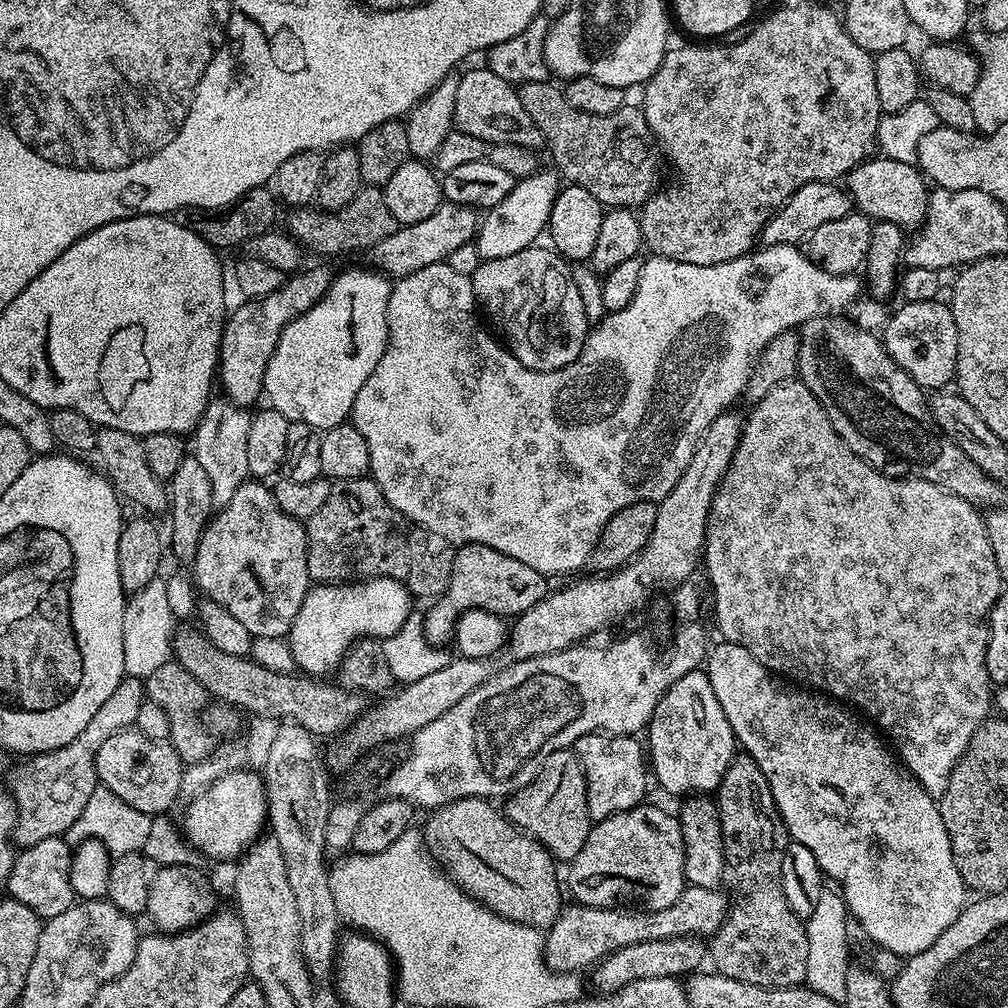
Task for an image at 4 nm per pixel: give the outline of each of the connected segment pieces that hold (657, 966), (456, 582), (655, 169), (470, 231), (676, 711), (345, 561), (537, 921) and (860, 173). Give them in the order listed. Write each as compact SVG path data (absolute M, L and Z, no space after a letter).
M675 936L669 940L655 940L654 942L638 942L634 946L619 948L610 956L605 956L599 964L595 965L591 973L592 984L597 993L607 994L622 990L630 982L640 978L666 978L675 976L684 978L693 970L699 969L700 963L706 960L706 948L699 939L690 936Z
M461 544L455 549L456 557L450 574L450 586L443 596L431 605L423 617L424 633L430 643L444 646L453 639L456 619L466 610L477 608L496 616L515 618L530 610L549 591L549 581L538 570L530 570L526 562L502 554L481 544Z
M551 79L526 82L519 85L518 91L522 106L526 106L526 114L530 114L530 118L534 118L534 126L542 130L546 152L552 155L552 160L556 163L553 164L555 171L559 172L568 184L577 184L590 190L590 194L594 194L594 198L598 198L598 202L604 205L605 209L639 209L657 191L660 160L662 164L661 153L643 111L639 107L625 106L614 110L614 114L586 114L586 110L574 110L574 106L566 102L563 87L559 83L552 83L556 82Z
M441 202L438 210L430 214L430 218L422 218L417 224L397 226L382 242L371 249L370 256L376 259L375 267L389 278L399 278L414 274L414 270L422 270L425 266L443 264L454 250L473 243L478 227L477 209L461 204Z
M704 670L682 674L678 682L668 687L666 694L662 694L654 714L648 720L647 736L646 756L650 761L650 772L655 783L657 780L670 795L680 796L679 798L687 798L693 794L715 793L733 756L738 752L734 730L730 722L726 722L726 714L722 714L722 706L714 694L714 686L710 686L710 678Z
M371 478L338 480L332 484L326 502L306 522L308 529L308 579L312 582L348 582L353 578L394 578L404 580L410 570L409 525L404 515L382 494Z
M462 798L461 800L455 800L450 802L446 806L435 809L431 813L432 816L425 822L424 828L422 827L422 835L424 843L428 845L428 850L431 852L433 858L436 859L437 864L447 872L448 876L463 890L468 896L473 896L480 904L485 904L492 912L496 912L502 918L507 920L513 920L519 924L525 924L531 928L538 928L541 930L547 930L552 927L553 922L560 917L562 911L562 903L560 904L560 884L562 888L562 880L556 877L556 868L558 868L557 861L552 859L551 852L547 848L540 845L539 842L533 840L528 833L523 832L517 824L513 824L508 819L507 815L503 811L500 812L496 809L497 805L488 800L479 800L478 798Z
M869 158L847 174L846 191L852 197L855 211L861 212L873 222L885 220L905 230L919 229L928 213L930 188L925 177L915 163L879 159Z

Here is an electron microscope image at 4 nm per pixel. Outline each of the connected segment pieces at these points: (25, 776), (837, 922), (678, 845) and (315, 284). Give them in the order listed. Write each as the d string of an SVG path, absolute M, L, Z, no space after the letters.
M125 678L121 680L118 690L102 702L102 710L97 710L94 718L82 729L82 734L74 738L66 746L53 752L42 752L33 755L25 764L17 763L6 773L6 787L12 793L16 803L16 829L12 839L20 848L34 846L34 842L42 842L42 838L64 836L70 826L82 814L90 794L98 787L96 779L96 755L102 742L110 738L110 734L131 729L138 718L138 710L144 705L146 693L144 680Z
M826 888L818 898L817 907L805 921L807 936L806 980L807 987L826 998L842 1002L847 999L845 984L851 967L850 946L848 944L848 924L850 913L844 897L839 891Z
M651 802L639 804L622 814L614 814L592 825L579 854L570 862L572 868L566 876L566 884L572 887L577 901L592 908L609 907L608 895L615 890L612 880L629 880L641 884L648 891L647 907L657 912L674 906L684 893L684 842L682 826L675 815L664 808L655 808Z
M308 268L303 269L304 276L301 274L292 274L285 279L281 288L274 290L274 294L266 294L266 298L258 298L257 300L245 299L244 304L240 304L236 309L231 309L230 315L224 321L224 333L220 339L220 363L218 365L219 383L224 383L223 395L229 400L233 400L235 404L241 406L252 406L256 399L261 399L264 390L264 371L270 362L270 358L274 354L274 350L280 341L282 330L286 330L286 326L296 316L301 316L306 310L310 310L310 306L314 306L326 294L326 290L332 284L333 273L328 273L324 268Z

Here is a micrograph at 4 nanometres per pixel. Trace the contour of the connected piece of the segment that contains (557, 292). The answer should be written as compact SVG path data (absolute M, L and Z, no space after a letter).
M540 247L518 250L507 258L481 260L470 279L479 307L504 331L503 339L518 362L530 370L549 372L578 358L590 325L569 261L551 247Z

